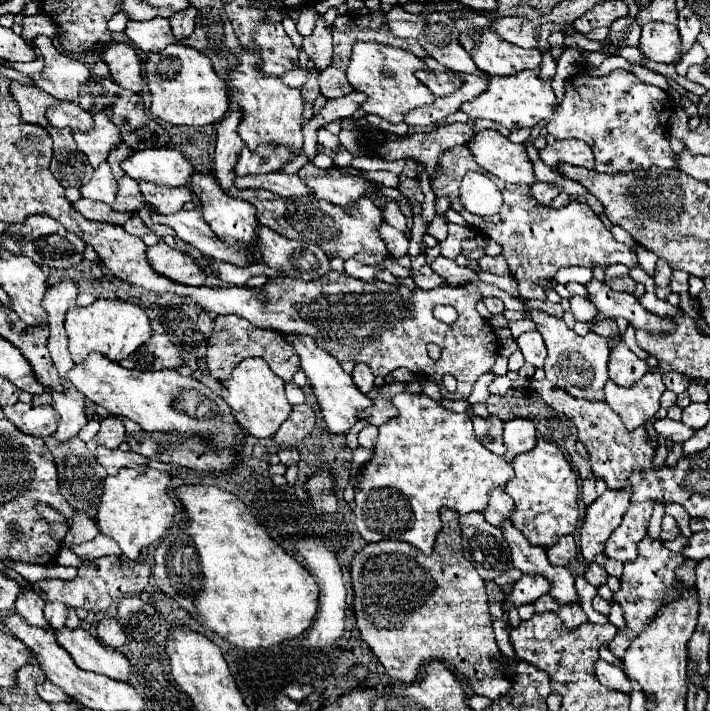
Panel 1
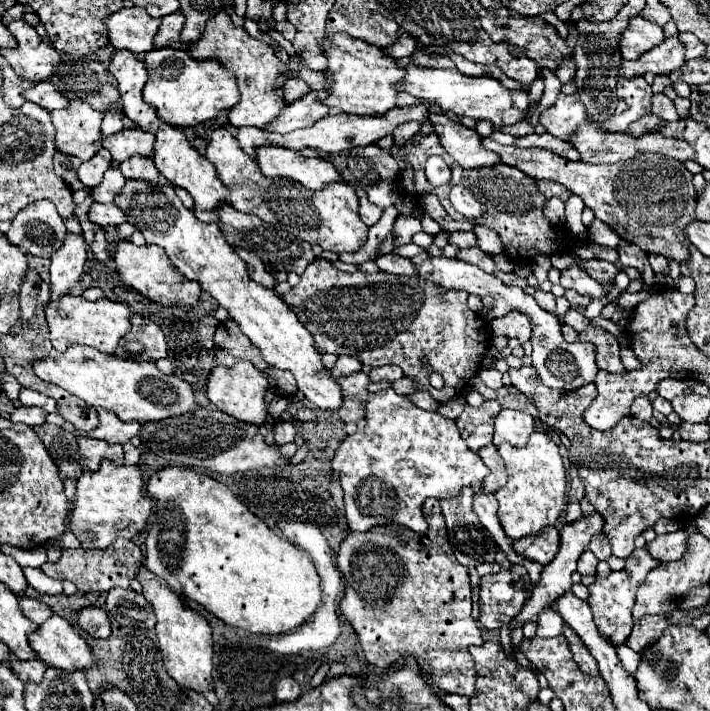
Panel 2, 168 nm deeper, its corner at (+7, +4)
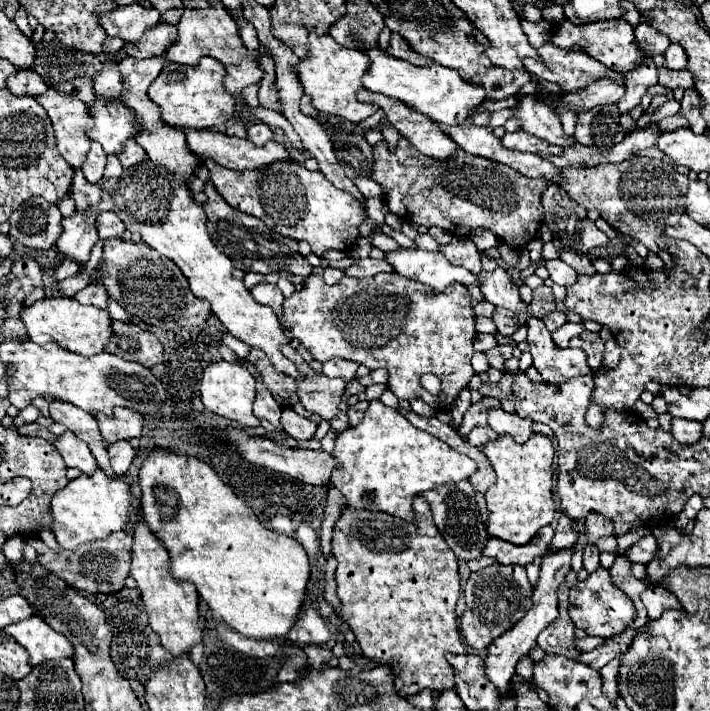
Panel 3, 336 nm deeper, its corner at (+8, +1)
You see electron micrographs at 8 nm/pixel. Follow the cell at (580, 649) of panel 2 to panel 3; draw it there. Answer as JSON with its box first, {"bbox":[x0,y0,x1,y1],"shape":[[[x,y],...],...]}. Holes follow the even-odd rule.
{"bbox":[538,584,582,660],"shape":[[[566,584],[560,586],[558,598],[560,598],[560,614],[538,636],[538,644],[544,648],[544,652],[556,652],[556,654],[564,654],[568,658],[578,660],[578,656],[582,652],[574,646],[574,640],[576,640],[574,630],[576,630],[576,626],[572,624],[572,620],[568,616],[568,586]]]}

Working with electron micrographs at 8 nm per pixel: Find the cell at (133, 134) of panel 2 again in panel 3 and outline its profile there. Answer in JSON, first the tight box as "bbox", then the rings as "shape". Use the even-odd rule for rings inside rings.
{"bbox":[88,98,138,154],"shape":[[[96,98],[96,104],[90,106],[94,116],[94,128],[88,130],[88,136],[98,142],[106,154],[120,154],[126,140],[138,136],[136,116],[132,110],[124,108],[124,104],[114,104]]]}

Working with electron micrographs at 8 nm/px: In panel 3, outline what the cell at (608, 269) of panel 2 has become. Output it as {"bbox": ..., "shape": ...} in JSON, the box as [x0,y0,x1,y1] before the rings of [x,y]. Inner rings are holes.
{"bbox":[560,250,596,276],"shape":[[[562,250],[562,252],[560,252],[560,258],[562,258],[568,266],[572,266],[578,274],[588,274],[588,276],[596,274],[592,260],[590,260],[588,256],[584,256],[584,254],[572,254],[572,252],[568,252],[568,250]]]}

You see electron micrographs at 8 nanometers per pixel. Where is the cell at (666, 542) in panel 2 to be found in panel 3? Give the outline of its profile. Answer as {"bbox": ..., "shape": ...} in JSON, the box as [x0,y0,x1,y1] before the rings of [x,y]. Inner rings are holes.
{"bbox":[626,534,660,564],"shape":[[[652,534],[644,536],[640,542],[636,542],[628,552],[626,556],[630,558],[630,562],[640,562],[640,564],[650,564],[652,558],[660,552],[660,546],[656,544],[656,538]]]}

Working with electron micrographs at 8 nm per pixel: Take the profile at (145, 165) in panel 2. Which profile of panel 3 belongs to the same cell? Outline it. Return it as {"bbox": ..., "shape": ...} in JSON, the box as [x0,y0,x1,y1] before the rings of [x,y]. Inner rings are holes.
{"bbox":[118,140,146,168],"shape":[[[128,140],[128,144],[124,144],[124,152],[118,158],[124,168],[132,168],[146,160],[146,152],[134,140]]]}

